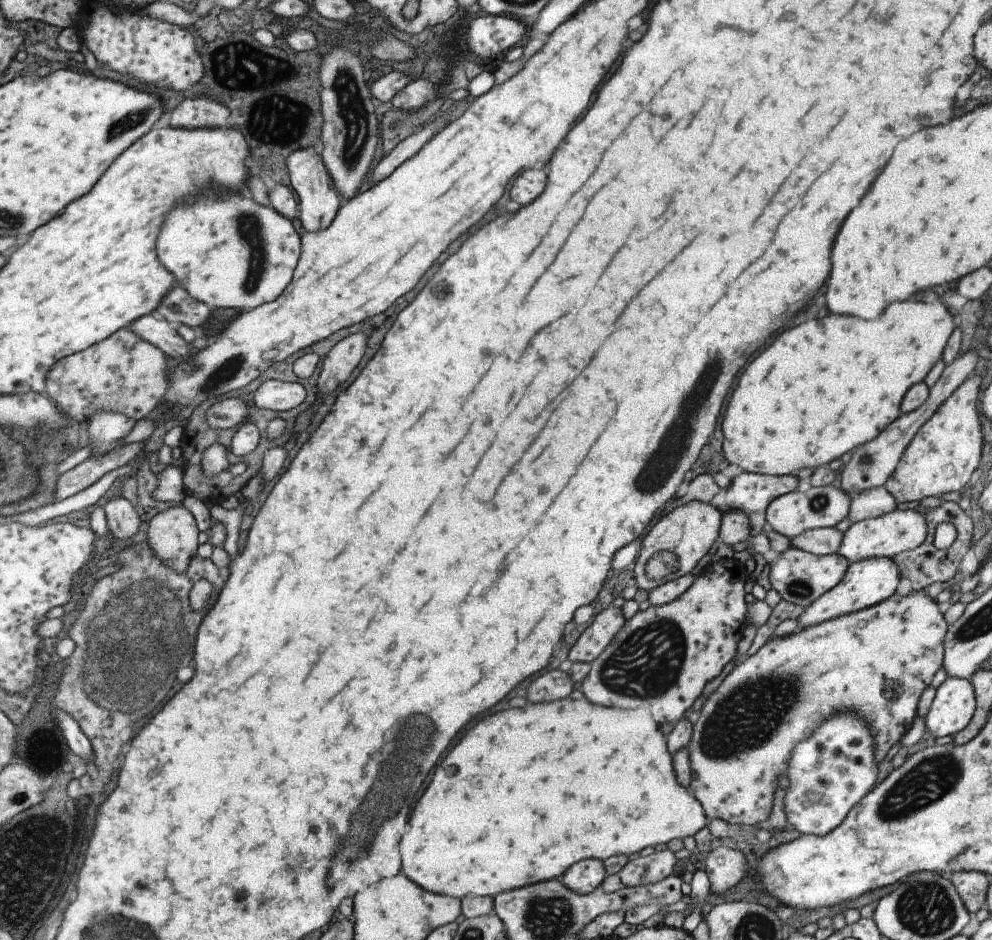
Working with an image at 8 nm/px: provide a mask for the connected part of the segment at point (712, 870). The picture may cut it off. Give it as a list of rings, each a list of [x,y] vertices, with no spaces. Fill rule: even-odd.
[[[728,847],[712,848],[703,857],[703,870],[710,881],[710,895],[723,895],[740,884],[746,876],[746,859],[742,851]]]

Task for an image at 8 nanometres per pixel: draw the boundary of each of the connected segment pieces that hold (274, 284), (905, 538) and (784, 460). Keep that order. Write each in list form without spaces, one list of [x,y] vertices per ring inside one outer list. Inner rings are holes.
[[[201,189],[196,195],[195,200],[190,205],[177,205],[172,212],[166,217],[166,224],[162,226],[162,232],[158,236],[156,242],[158,248],[158,256],[162,264],[176,277],[178,286],[182,286],[187,293],[194,298],[207,304],[210,308],[237,308],[243,311],[249,311],[257,306],[275,301],[281,294],[282,290],[290,284],[294,269],[297,267],[301,255],[301,236],[296,233],[292,221],[277,213],[271,207],[265,207],[261,203],[254,200],[250,194],[242,193],[220,193],[215,189]]]
[[[896,507],[886,514],[852,523],[843,533],[838,554],[853,562],[872,557],[890,557],[893,559],[900,552],[914,550],[928,536],[925,516],[915,509],[900,510]]]
[[[957,292],[944,299],[952,306],[950,312],[940,300],[928,304],[904,300],[890,304],[882,316],[870,322],[856,316],[830,314],[820,322],[808,320],[784,330],[746,366],[728,400],[722,420],[725,458],[749,473],[799,476],[802,468],[828,465],[848,450],[875,439],[900,416],[904,395],[912,386],[922,383],[941,359],[955,329],[954,316],[962,313],[968,301]]]

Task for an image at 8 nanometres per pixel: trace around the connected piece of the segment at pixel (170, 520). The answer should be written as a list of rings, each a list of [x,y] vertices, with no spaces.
[[[184,506],[171,507],[149,522],[147,543],[155,556],[167,567],[183,573],[197,555],[198,527]]]

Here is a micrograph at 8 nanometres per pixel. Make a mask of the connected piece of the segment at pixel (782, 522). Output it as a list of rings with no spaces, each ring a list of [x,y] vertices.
[[[832,485],[811,487],[806,492],[792,491],[768,503],[765,512],[766,524],[768,528],[789,539],[810,529],[835,527],[848,516],[851,499],[844,489]]]

